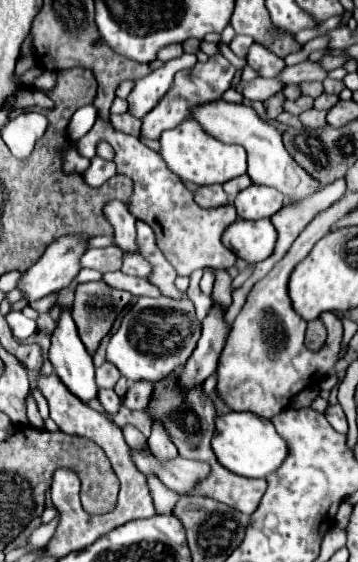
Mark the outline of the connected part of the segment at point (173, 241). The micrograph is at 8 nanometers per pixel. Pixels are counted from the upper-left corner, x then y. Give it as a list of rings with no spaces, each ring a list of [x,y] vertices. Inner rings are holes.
[[[98,117],[96,125],[86,133],[86,137],[76,141],[80,154],[88,159],[96,155],[98,141],[108,141],[114,147],[114,163],[118,173],[128,175],[134,179],[134,193],[128,201],[130,213],[148,223],[156,233],[156,243],[164,257],[174,265],[178,275],[190,275],[196,269],[212,267],[212,269],[230,269],[236,263],[236,255],[224,247],[222,233],[228,225],[236,221],[234,205],[216,207],[216,209],[202,209],[196,205],[192,191],[172,173],[168,171],[166,163],[162,163],[160,153],[148,149],[132,135],[124,135],[116,131],[110,123]]]

